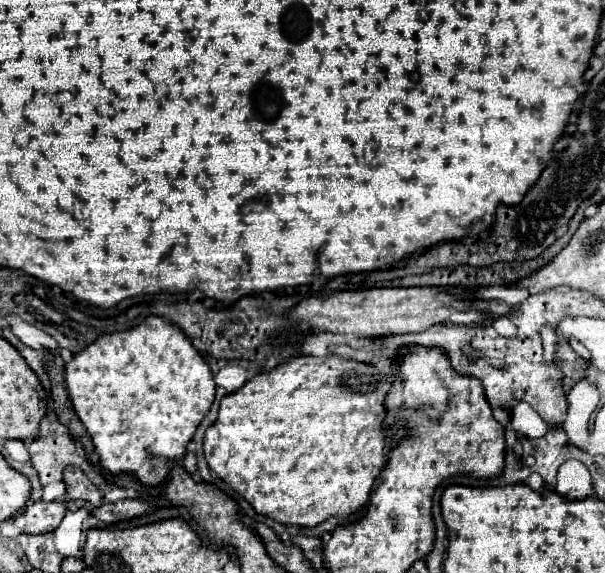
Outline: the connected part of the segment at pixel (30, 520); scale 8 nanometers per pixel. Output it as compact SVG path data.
M32 502L28 510L16 516L16 526L28 534L46 534L60 526L68 508L62 502Z

